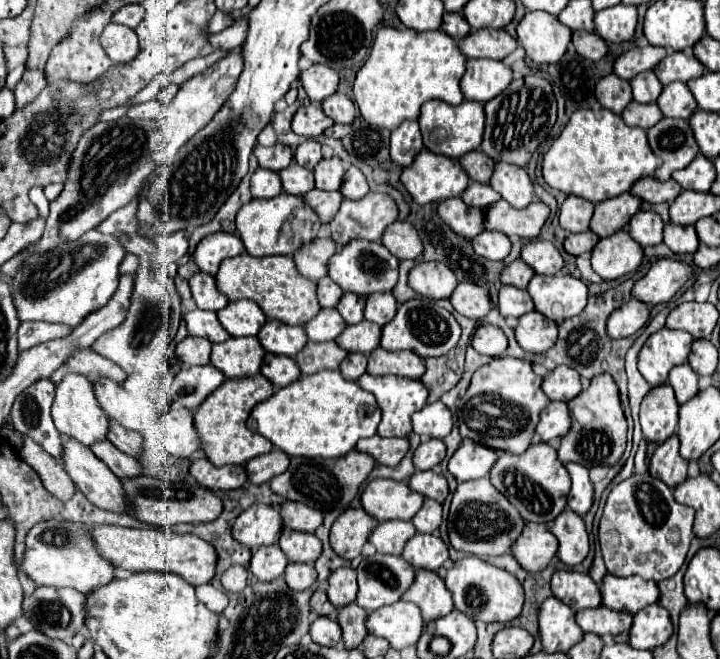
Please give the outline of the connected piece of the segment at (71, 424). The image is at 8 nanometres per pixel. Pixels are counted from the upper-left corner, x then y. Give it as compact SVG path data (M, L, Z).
M68 373L58 385L56 385L56 397L54 397L54 405L52 405L52 419L56 423L56 429L62 435L74 437L84 445L92 445L100 439L106 437L108 431L108 417L104 415L102 407L98 405L94 387L90 385L90 381L84 375L78 373Z

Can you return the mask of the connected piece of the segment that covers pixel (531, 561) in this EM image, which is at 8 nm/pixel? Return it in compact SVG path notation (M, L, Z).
M526 523L522 535L512 545L512 555L528 573L542 571L556 555L558 541L542 523Z

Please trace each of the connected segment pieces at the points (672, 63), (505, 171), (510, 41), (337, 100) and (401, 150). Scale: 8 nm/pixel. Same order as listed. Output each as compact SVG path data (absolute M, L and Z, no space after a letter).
M668 51L668 55L654 67L656 77L662 85L672 81L690 81L704 73L702 63L690 51Z
M498 161L490 177L490 187L502 195L512 207L522 209L534 199L534 187L524 167Z
M478 29L460 39L458 47L466 57L504 59L518 47L518 43L504 29Z
M334 93L334 95L326 97L320 103L320 107L330 119L334 119L334 123L352 123L354 115L356 115L352 99L342 93Z
M404 121L390 135L390 157L394 163L406 167L412 163L414 155L422 151L422 135L416 121Z

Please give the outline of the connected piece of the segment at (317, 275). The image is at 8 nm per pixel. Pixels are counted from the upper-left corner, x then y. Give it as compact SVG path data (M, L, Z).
M316 237L294 253L294 263L300 275L310 281L318 281L328 275L328 259L334 253L336 243L332 241L332 237Z

